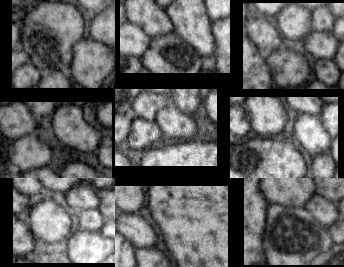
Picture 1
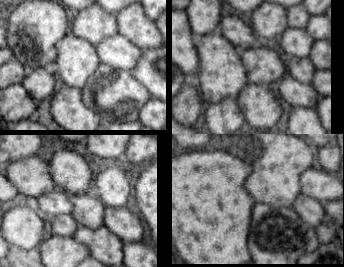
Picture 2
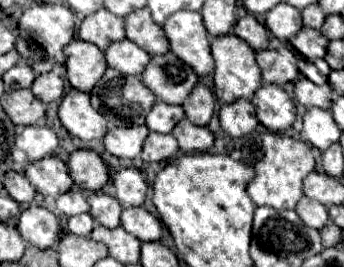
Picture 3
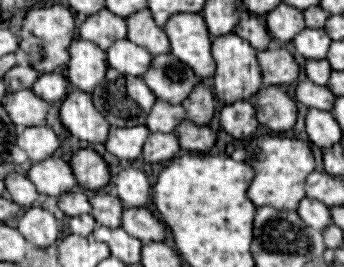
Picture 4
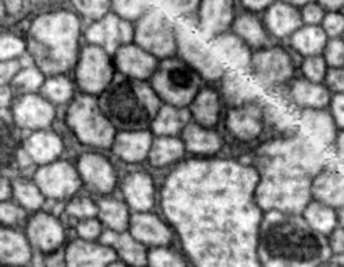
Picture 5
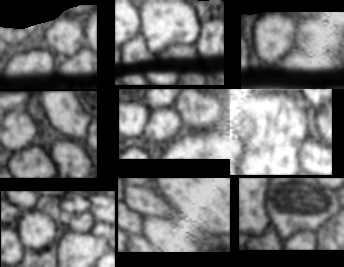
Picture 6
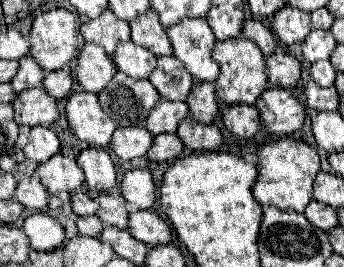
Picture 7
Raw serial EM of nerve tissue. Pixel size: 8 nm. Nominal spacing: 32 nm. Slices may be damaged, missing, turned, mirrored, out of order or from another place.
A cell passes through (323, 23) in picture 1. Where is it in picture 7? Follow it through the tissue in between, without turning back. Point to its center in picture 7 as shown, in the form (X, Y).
(322, 20)

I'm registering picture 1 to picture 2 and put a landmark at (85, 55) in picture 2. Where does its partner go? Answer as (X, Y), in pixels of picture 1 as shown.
(102, 58)

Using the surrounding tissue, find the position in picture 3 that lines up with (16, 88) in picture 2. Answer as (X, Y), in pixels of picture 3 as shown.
(22, 92)

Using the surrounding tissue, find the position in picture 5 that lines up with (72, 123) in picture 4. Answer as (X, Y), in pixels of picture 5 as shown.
(77, 127)

